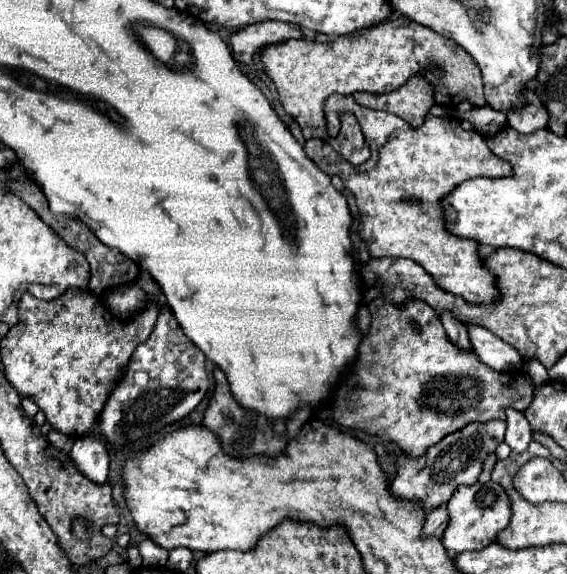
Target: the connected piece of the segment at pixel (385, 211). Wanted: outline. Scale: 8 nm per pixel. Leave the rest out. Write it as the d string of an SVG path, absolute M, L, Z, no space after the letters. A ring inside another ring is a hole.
M332 94L326 100L326 110L352 112L360 118L360 126L372 150L370 160L362 166L352 166L322 138L306 140L304 150L326 174L339 174L345 189L356 196L362 216L360 234L368 244L370 256L410 258L432 274L440 288L472 304L496 304L500 300L500 290L496 286L496 276L484 266L478 254L480 244L448 232L442 200L464 180L478 176L512 176L512 166L498 158L478 132L464 130L460 120L452 116L436 118L428 114L420 128L412 128L396 114L364 108L356 104L352 96L342 94ZM378 138L386 138L386 142L376 144L374 140Z

